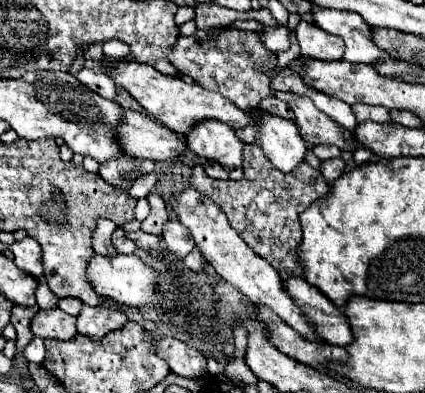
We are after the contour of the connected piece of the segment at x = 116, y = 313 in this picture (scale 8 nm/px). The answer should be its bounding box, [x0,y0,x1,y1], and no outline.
[77,306,127,340]

